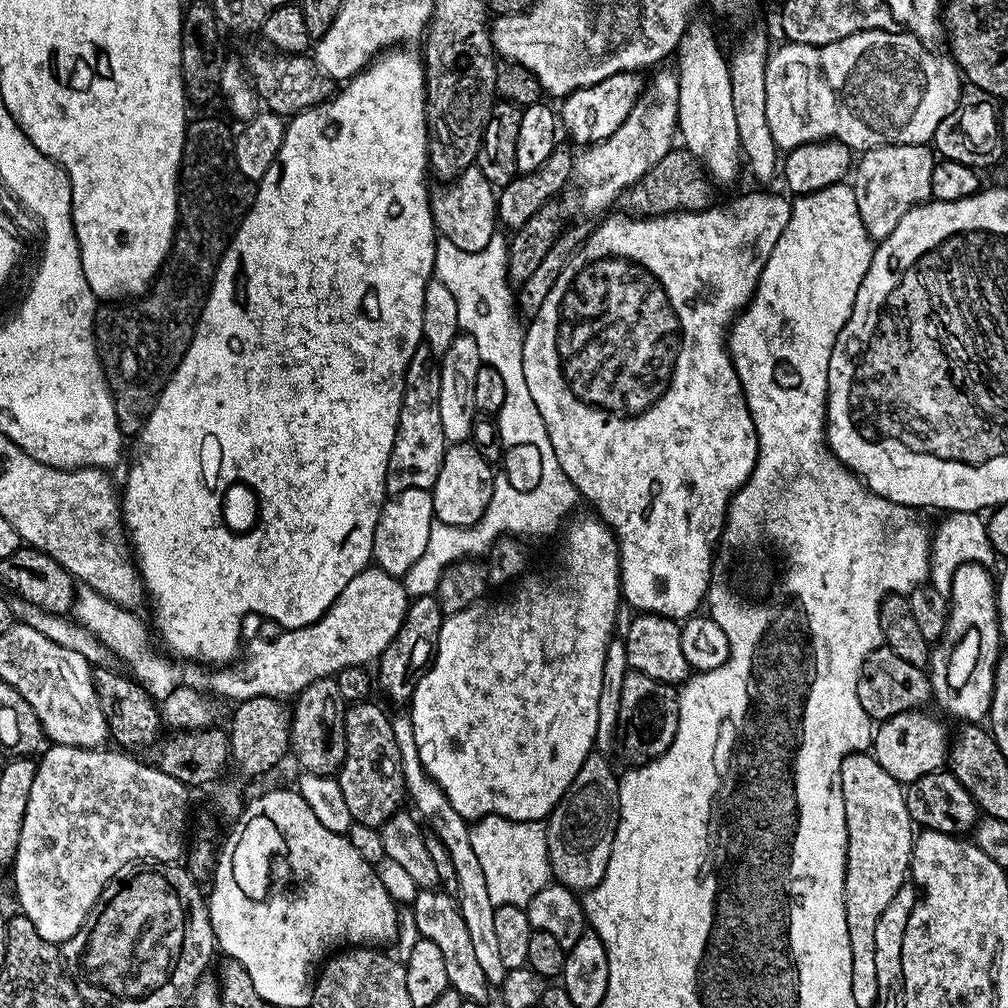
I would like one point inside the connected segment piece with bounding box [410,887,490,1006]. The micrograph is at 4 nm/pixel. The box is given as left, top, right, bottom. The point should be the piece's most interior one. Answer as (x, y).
(436, 915)

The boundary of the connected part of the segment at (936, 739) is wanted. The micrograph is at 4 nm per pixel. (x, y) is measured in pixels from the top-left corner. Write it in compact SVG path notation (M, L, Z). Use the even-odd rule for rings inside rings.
M924 710L899 712L897 716L891 716L890 719L883 721L875 729L872 737L870 752L875 756L878 766L882 766L882 770L886 770L886 774L890 774L904 786L913 784L918 778L922 778L922 774L941 771L948 758L949 737L947 735L944 737L943 726L934 717L927 716L926 713L927 711Z

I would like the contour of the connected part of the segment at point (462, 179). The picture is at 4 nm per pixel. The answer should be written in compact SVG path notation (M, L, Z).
M475 166L440 187L444 188L438 189L437 192L435 189L430 196L432 220L436 224L437 233L443 239L454 242L458 250L477 252L479 248L484 248L498 228L497 189L493 188L490 182L486 182L482 170L478 170Z

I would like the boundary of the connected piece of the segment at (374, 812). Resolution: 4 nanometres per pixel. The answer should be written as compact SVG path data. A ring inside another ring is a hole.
M371 699L358 700L349 703L344 709L344 733L348 749L338 779L353 821L379 830L395 812L405 807L406 793L400 751L389 713L384 713L372 703Z

